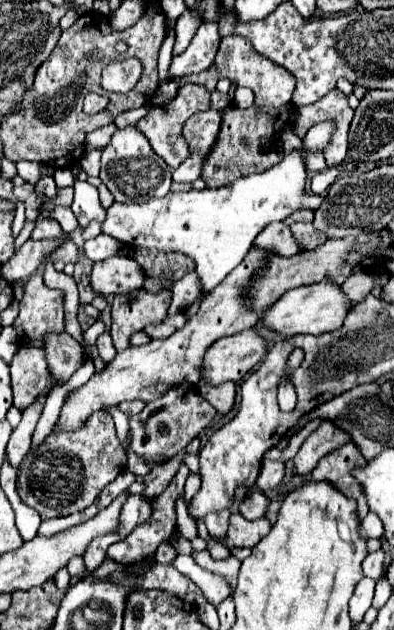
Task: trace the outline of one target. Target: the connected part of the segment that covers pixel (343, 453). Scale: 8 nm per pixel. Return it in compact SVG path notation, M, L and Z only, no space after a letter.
M346 443L344 447L328 453L322 461L318 461L316 469L304 477L294 477L286 483L284 491L292 491L294 487L302 485L308 479L314 481L330 481L334 487L338 487L346 497L352 497L358 501L358 515L360 519L368 513L366 507L366 495L362 495L362 485L358 479L354 479L354 469L362 469L366 465L366 459L358 451L356 443Z

